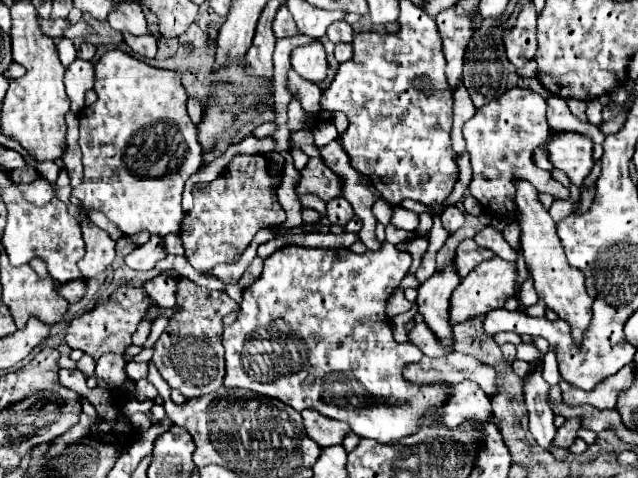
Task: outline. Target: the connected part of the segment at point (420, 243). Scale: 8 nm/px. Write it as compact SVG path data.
M416 237L410 245L404 245L404 249L410 252L413 258L407 275L413 275L421 265L422 255L424 255L426 249L428 249L428 237Z

